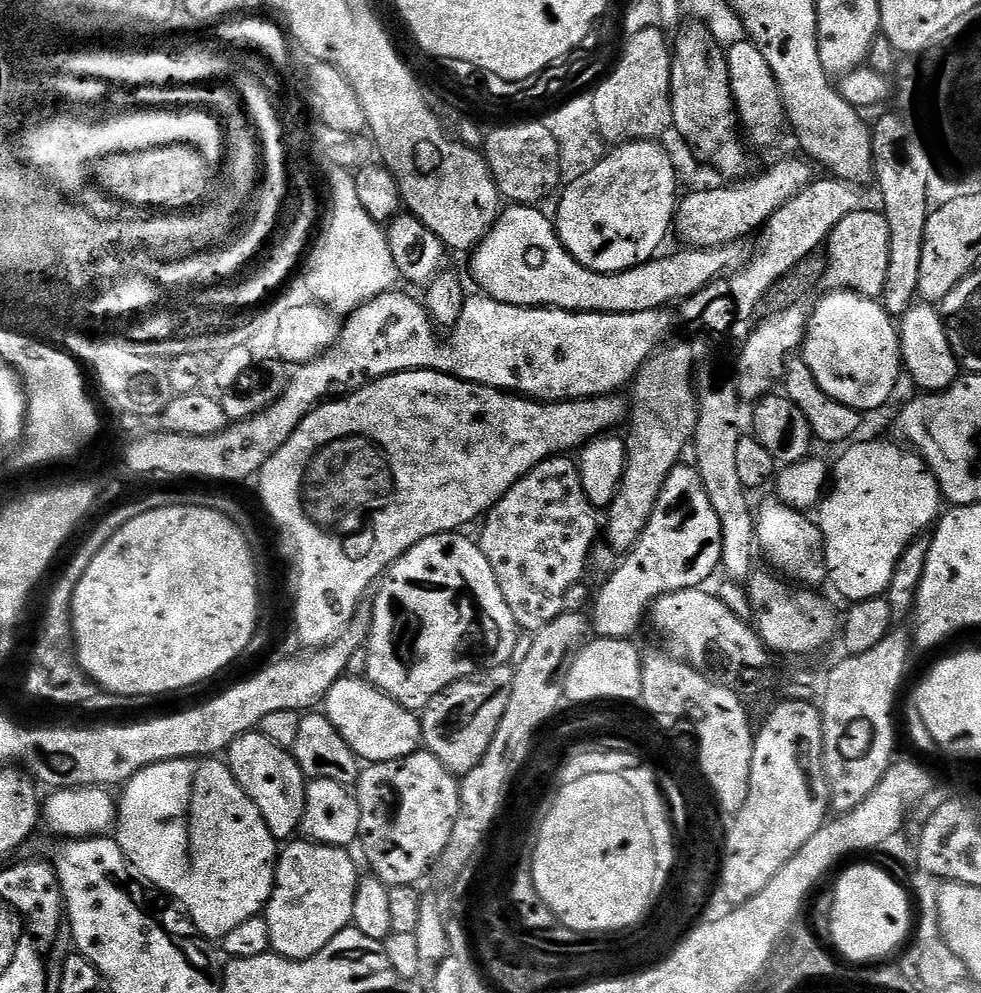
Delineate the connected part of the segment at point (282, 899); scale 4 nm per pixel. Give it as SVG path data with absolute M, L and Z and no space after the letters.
M303 838L293 839L291 842L283 845L276 862L276 885L272 891L272 896L268 900L268 906L264 909L262 915L264 921L270 926L271 951L278 956L285 956L287 960L308 960L314 954L318 954L342 929L352 924L352 915L354 914L354 902L356 887L358 883L358 873L356 874L356 864L352 861L351 851L348 848L335 848L329 844L313 844L311 840Z

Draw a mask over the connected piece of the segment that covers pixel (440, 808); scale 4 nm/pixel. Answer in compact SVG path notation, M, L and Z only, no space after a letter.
M421 750L401 760L391 760L381 764L368 764L356 779L354 795L360 811L359 847L364 847L364 856L368 859L371 875L381 883L419 885L420 879L429 874L430 869L446 850L454 833L455 822L460 810L461 781L452 775L434 754Z

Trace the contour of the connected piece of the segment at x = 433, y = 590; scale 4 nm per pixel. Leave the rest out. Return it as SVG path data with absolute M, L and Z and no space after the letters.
M459 531L443 532L418 542L405 556L399 556L379 581L380 597L377 598L376 605L370 609L372 631L366 641L368 654L366 676L380 691L391 696L404 708L422 710L438 693L446 690L454 682L464 680L467 676L475 676L477 672L482 672L486 668L508 664L511 656L516 652L516 635L518 635L516 619L514 614L510 614L510 606L506 606L506 598L502 598L502 586L498 586L498 578L494 578L494 570L490 570L490 562L486 562L486 554L482 554L479 543L473 537L471 540L464 535L468 534L461 534Z

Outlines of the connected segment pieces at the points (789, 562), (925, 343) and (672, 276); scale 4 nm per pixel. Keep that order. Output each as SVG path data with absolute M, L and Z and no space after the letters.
M779 498L766 501L760 509L757 507L754 515L755 543L758 545L761 553L764 551L765 558L773 564L771 567L781 577L787 578L789 581L795 582L800 586L820 586L816 584L825 583L828 580L828 567L824 557L824 535L820 532L820 525L815 519L807 520L804 517L807 515L803 511L791 508L791 506Z
M916 302L898 320L903 371L907 379L909 376L924 394L945 392L951 384L956 383L962 372L948 341L945 317L941 313L939 316L936 311L937 309L927 302Z
M508 206L501 211L494 227L484 235L471 253L472 276L483 295L500 303L524 308L548 308L568 312L605 312L606 314L634 314L638 311L658 311L667 309L668 304L683 302L689 296L698 294L703 288L719 281L725 274L739 269L739 247L704 248L683 250L673 256L661 255L631 268L625 272L602 274L582 266L566 250L566 246L556 233L556 225L545 218L536 206Z

